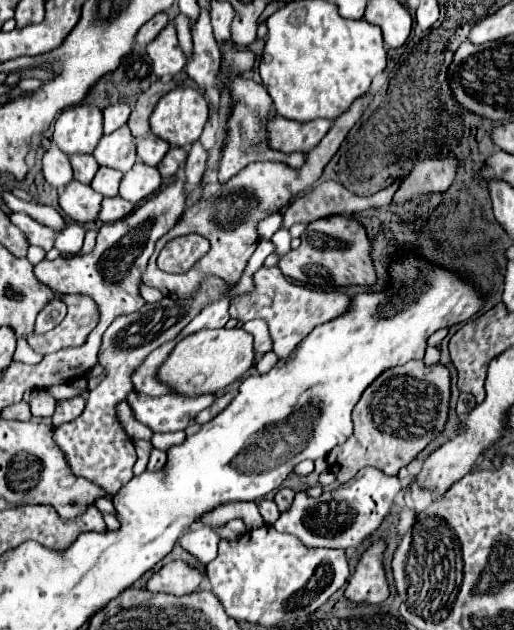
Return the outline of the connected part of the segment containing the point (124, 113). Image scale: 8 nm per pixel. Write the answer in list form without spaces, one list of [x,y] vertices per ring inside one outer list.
[[[114,104],[104,108],[104,134],[110,134],[124,126],[130,116],[130,106],[128,104]]]

